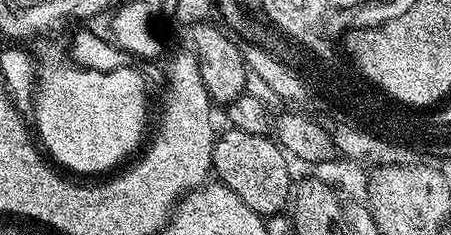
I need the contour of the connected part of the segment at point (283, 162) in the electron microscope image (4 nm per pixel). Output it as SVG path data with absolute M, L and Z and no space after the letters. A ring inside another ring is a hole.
M231 127L225 130L225 133L221 132L217 136L216 144L212 146L212 173L215 180L230 191L234 191L234 195L238 195L238 199L242 199L242 203L246 203L246 207L250 207L254 212L261 215L279 214L283 210L280 208L283 205L285 208L289 204L294 193L294 180L292 181L292 173L288 170L290 161L284 150L271 136L246 134L244 131Z

